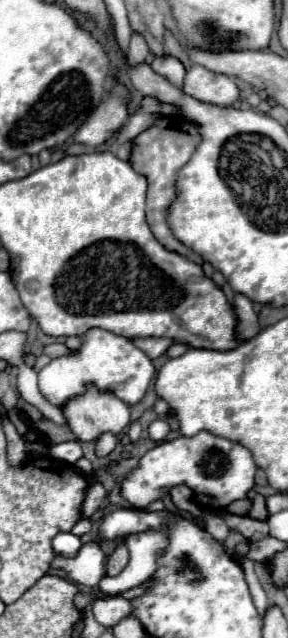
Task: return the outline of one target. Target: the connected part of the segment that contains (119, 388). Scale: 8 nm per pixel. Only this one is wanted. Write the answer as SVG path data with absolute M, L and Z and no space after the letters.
M89 329L83 335L83 347L79 351L71 351L65 357L53 359L39 371L39 391L49 403L63 407L65 401L81 395L85 387L93 383L101 391L115 393L127 405L135 405L145 395L153 377L155 367L151 359L141 349L137 349L127 337L111 335L103 329Z

